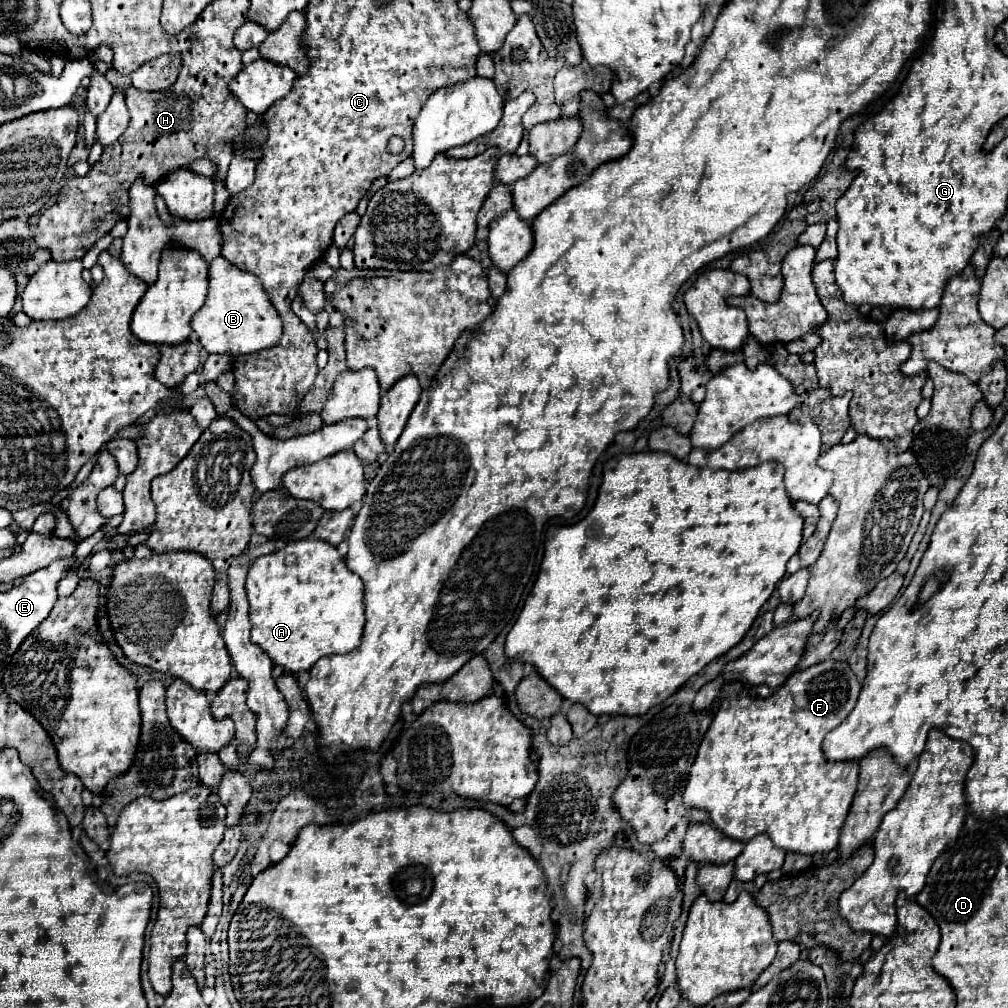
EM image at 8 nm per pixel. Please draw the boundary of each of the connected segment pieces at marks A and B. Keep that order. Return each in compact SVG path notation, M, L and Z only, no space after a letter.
M317 537L287 543L283 549L261 555L247 571L247 599L251 619L251 641L257 643L273 663L289 673L309 671L317 659L333 653L347 653L359 645L365 625L365 587L349 567L337 547Z
M217 257L209 265L209 293L205 299L205 305L193 315L191 327L197 333L201 345L207 349L207 353L229 353L233 357L257 353L261 349L275 347L281 339L281 317L271 305L267 293L263 291L259 279L251 275L249 271L241 271L235 265L231 265L227 259Z

